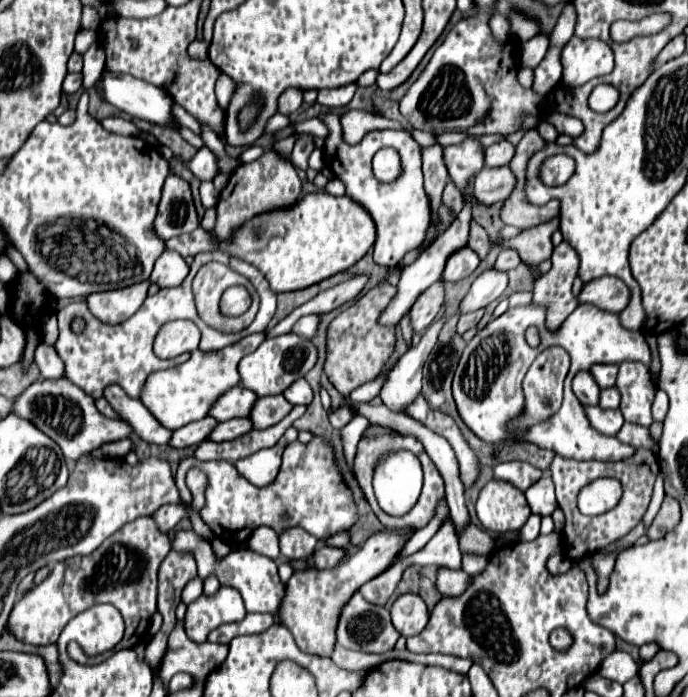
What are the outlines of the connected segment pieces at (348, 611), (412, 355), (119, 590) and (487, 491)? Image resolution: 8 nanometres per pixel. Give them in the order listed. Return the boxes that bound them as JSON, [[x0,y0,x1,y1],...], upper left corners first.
[[336,593,400,653],[380,319,444,413],[6,517,168,649],[476,479,530,533]]

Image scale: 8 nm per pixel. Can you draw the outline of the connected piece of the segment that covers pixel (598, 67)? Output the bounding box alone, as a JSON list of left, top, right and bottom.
[562,37,614,85]

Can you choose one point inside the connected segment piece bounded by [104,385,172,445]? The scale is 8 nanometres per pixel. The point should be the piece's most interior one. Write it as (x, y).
(132, 411)

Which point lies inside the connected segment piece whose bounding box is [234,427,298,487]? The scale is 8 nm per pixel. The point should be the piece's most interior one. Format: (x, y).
(260, 468)

